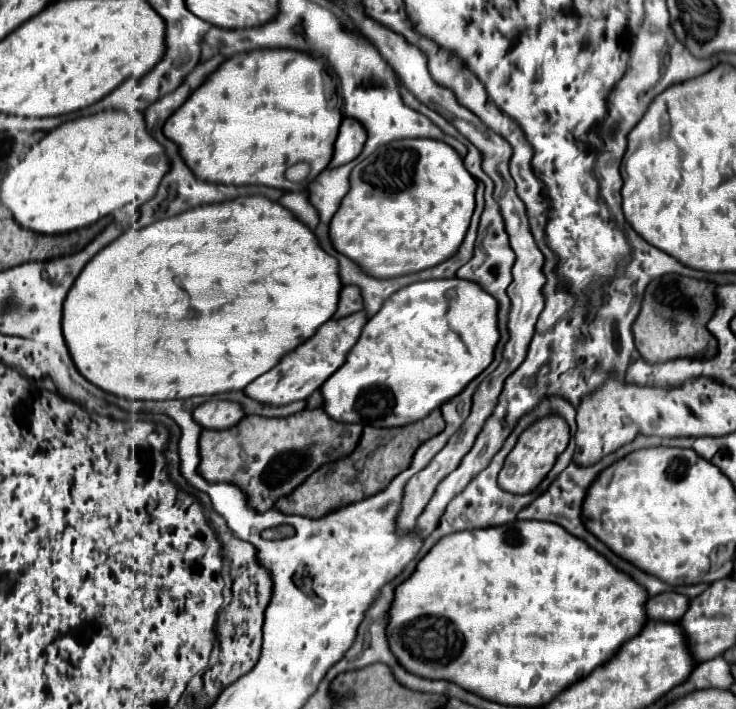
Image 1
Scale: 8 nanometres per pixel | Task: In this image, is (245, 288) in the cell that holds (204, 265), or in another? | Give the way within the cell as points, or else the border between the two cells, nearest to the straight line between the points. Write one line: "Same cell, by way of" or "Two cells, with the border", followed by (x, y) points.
Same cell, by way of (225, 274)

